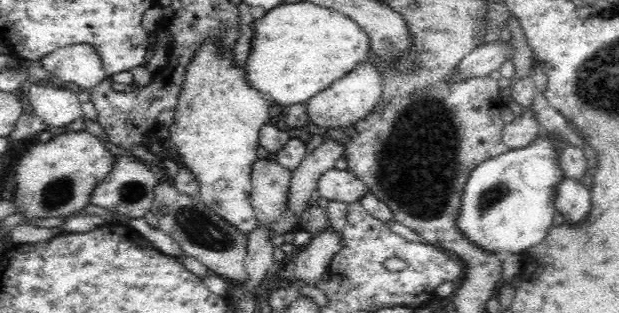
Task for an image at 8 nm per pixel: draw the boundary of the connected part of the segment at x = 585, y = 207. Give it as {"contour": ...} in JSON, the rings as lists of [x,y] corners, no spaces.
{"contour":[[[564,177],[556,185],[555,209],[574,226],[583,221],[591,209],[590,190],[579,180]]]}

